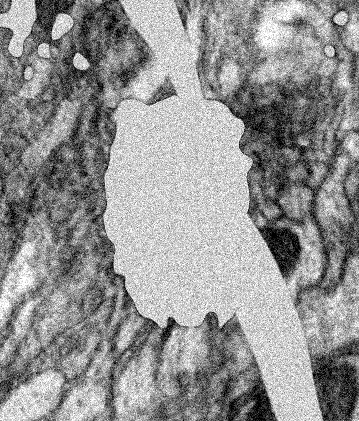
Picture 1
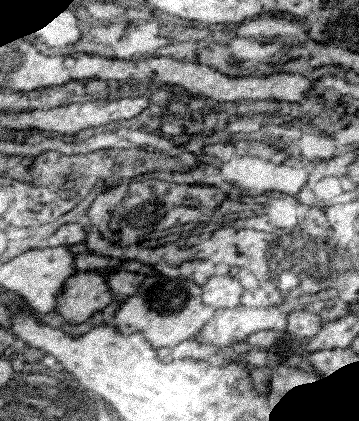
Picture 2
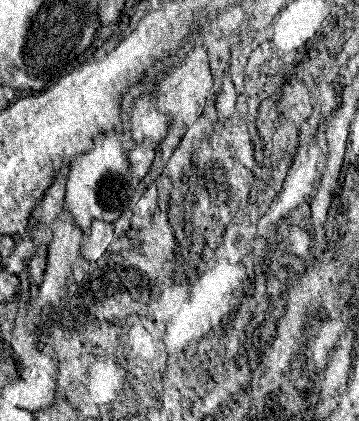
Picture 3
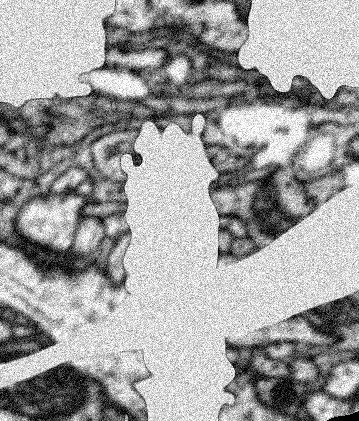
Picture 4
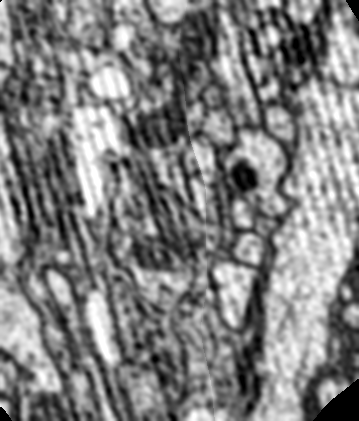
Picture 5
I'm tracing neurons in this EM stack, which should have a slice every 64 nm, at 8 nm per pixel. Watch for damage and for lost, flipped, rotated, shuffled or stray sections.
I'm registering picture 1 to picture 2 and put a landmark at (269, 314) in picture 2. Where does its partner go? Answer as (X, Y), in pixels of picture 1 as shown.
(334, 164)

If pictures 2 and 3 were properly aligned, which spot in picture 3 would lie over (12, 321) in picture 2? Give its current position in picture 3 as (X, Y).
(151, 36)

